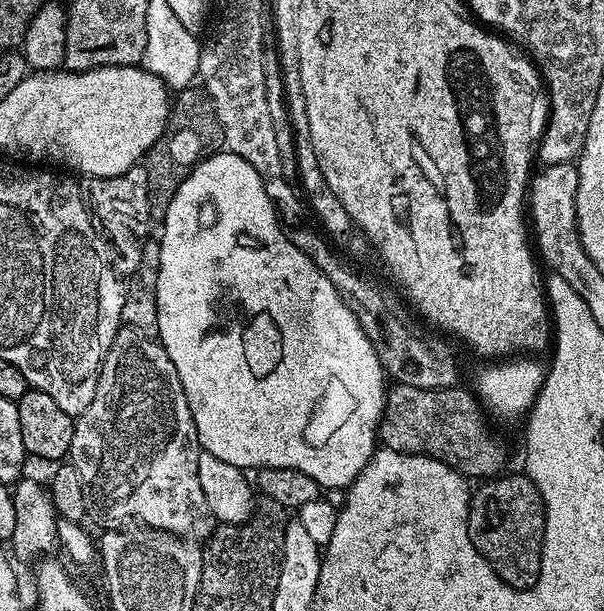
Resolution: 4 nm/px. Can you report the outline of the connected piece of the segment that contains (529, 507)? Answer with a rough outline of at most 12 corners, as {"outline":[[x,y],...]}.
{"outline":[[524,474],[482,482],[467,531],[498,577],[537,583],[545,506]]}

